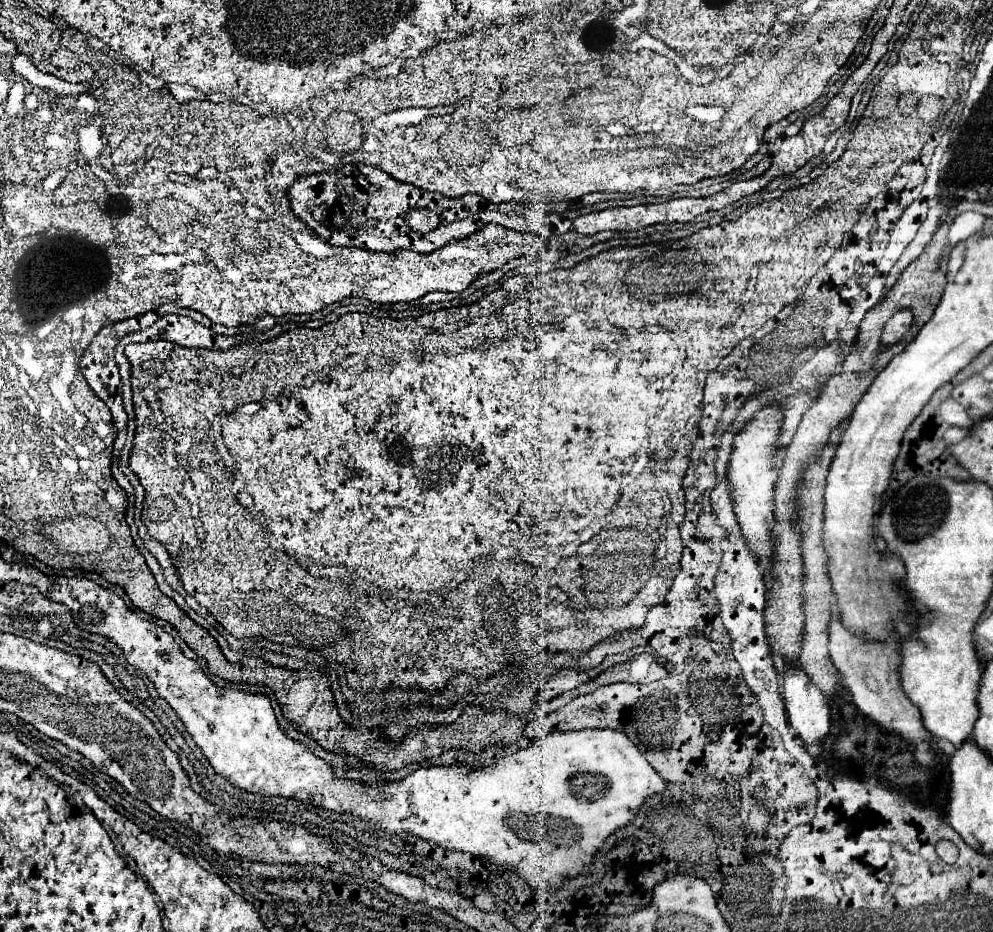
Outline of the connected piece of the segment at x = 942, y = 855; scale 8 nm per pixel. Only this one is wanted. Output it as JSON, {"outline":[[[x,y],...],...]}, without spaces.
{"outline":[[[941,839],[935,849],[937,849],[937,855],[939,855],[939,859],[941,859],[943,863],[955,863],[955,861],[957,861],[959,851],[957,851],[957,847],[955,847],[951,841]]]}

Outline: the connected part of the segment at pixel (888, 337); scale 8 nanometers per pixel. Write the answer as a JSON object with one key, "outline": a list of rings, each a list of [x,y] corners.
{"outline":[[[899,311],[899,313],[895,313],[895,315],[885,323],[885,327],[883,327],[881,343],[883,343],[885,347],[895,345],[895,343],[901,341],[901,337],[909,331],[911,323],[913,323],[913,317],[911,317],[909,311]]]}

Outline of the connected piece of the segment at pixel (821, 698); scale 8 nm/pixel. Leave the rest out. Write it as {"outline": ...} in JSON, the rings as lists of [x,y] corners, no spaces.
{"outline":[[[785,667],[783,681],[789,725],[799,733],[803,747],[811,749],[825,739],[831,729],[827,699],[797,667]]]}

